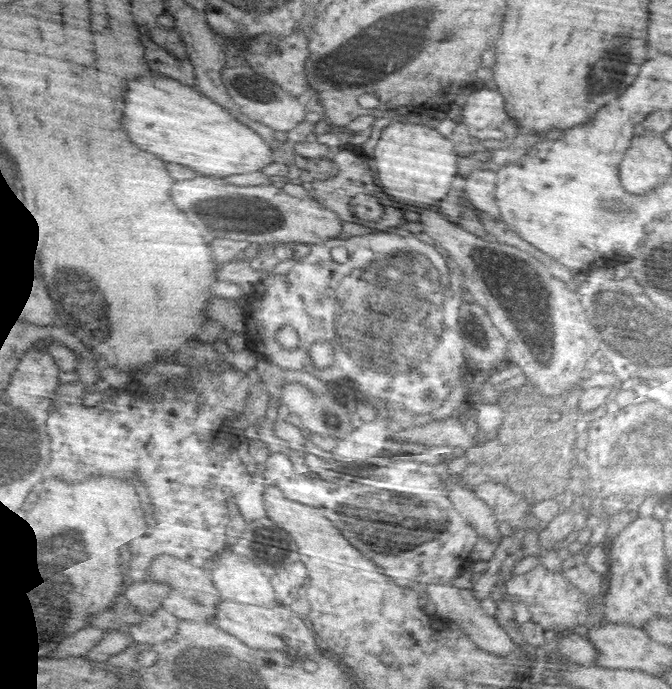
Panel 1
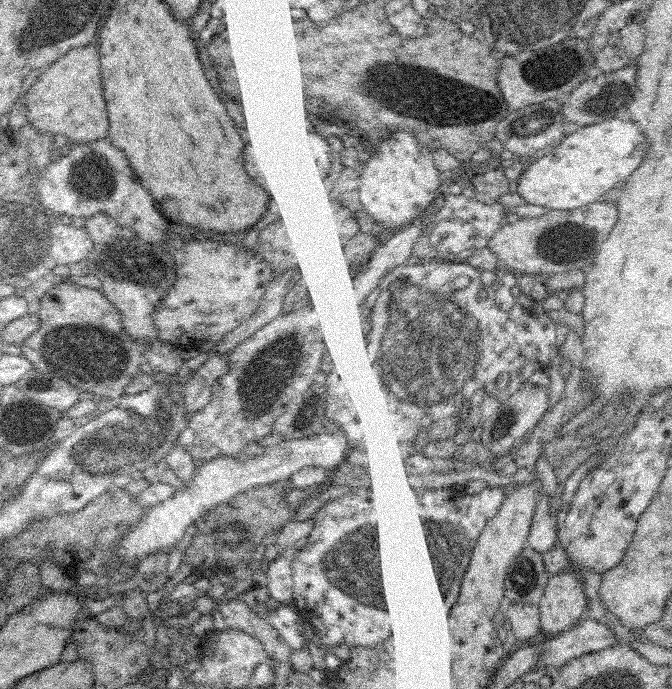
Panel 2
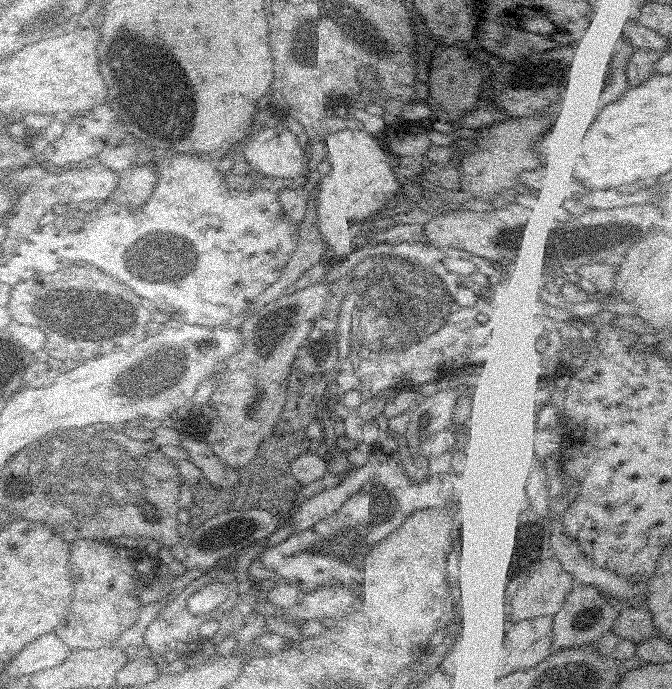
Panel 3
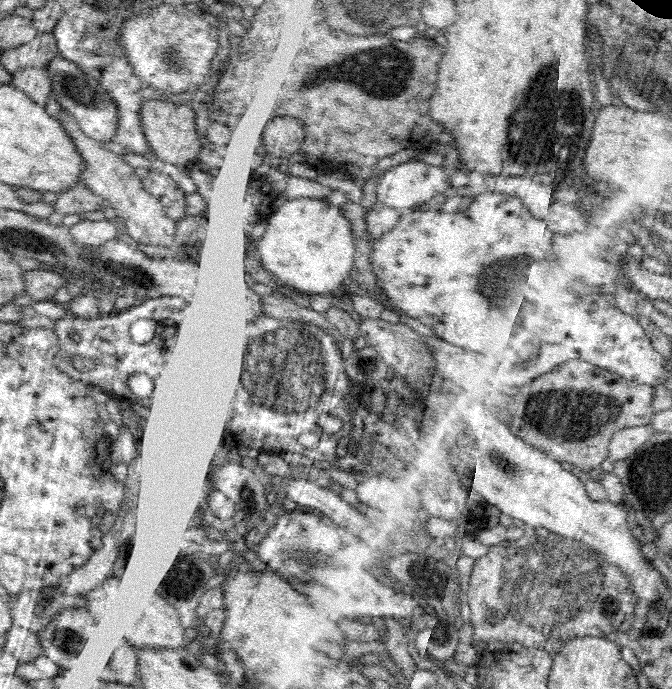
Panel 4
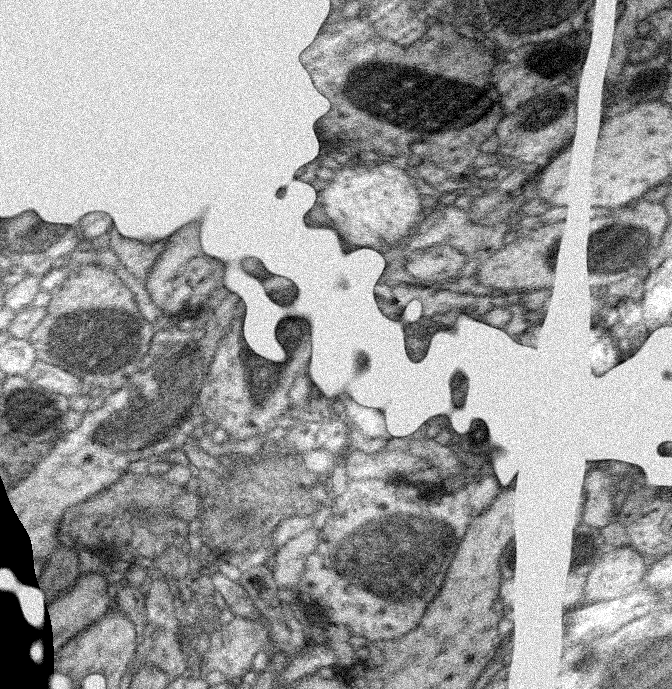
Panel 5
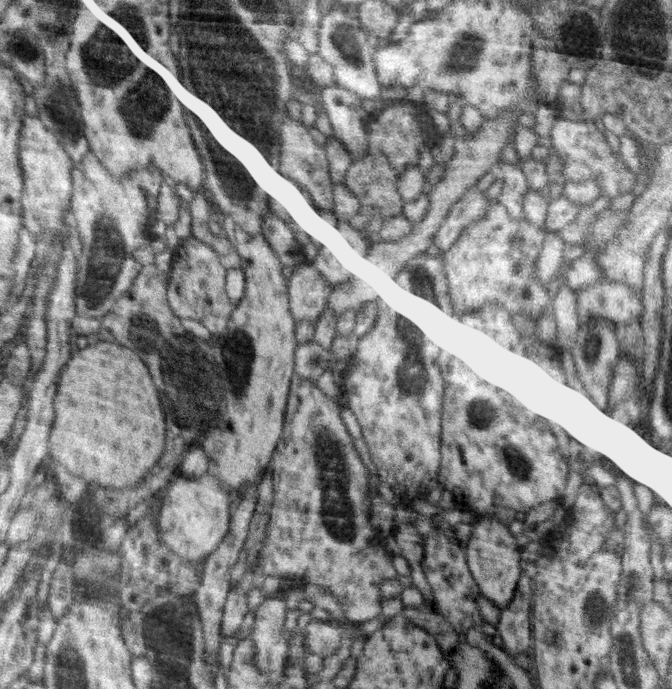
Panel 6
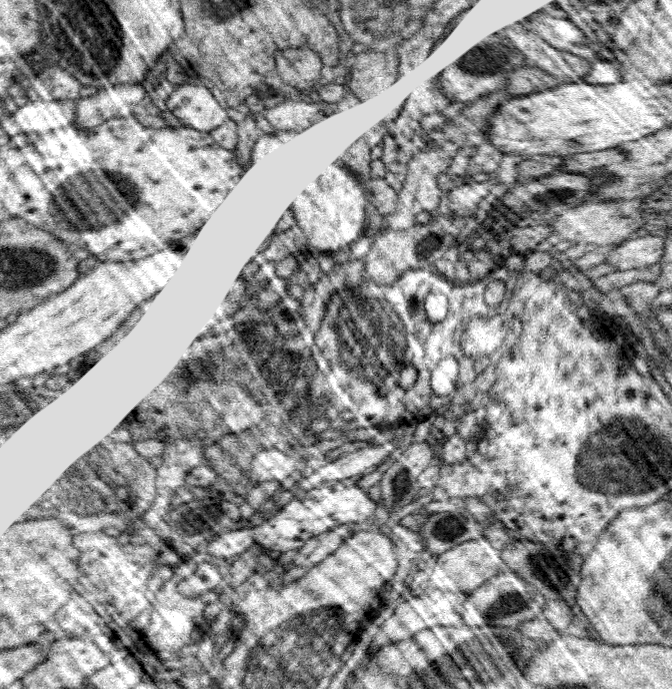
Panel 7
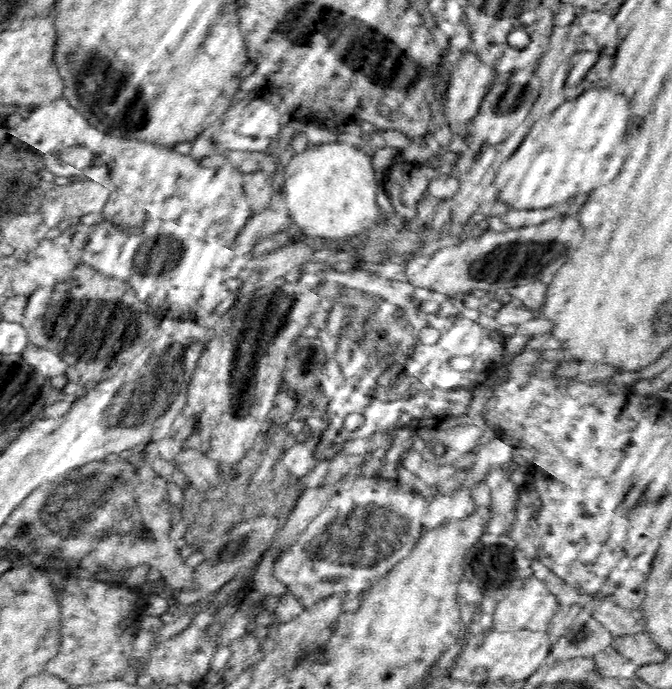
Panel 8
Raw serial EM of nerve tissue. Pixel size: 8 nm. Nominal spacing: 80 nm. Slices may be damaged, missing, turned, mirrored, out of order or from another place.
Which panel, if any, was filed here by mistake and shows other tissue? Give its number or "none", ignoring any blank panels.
6

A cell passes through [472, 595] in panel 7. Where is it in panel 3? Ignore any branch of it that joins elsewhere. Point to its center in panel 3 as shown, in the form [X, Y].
[584, 617]

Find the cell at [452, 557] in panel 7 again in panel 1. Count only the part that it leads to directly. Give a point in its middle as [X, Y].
[236, 579]

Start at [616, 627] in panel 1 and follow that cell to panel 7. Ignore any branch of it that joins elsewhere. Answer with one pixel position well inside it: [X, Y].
[70, 660]

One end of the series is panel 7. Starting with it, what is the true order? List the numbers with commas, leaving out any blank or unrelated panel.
7, 4, 3, 8, 1, 5, 2

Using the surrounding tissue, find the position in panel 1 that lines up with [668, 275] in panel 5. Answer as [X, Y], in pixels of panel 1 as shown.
[186, 247]

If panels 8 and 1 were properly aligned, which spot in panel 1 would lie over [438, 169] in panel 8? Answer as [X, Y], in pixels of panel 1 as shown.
[321, 141]

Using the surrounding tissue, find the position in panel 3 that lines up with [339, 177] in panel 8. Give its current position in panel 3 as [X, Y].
[354, 153]

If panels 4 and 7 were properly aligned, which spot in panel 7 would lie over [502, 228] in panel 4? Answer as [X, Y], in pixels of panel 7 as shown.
[118, 146]

